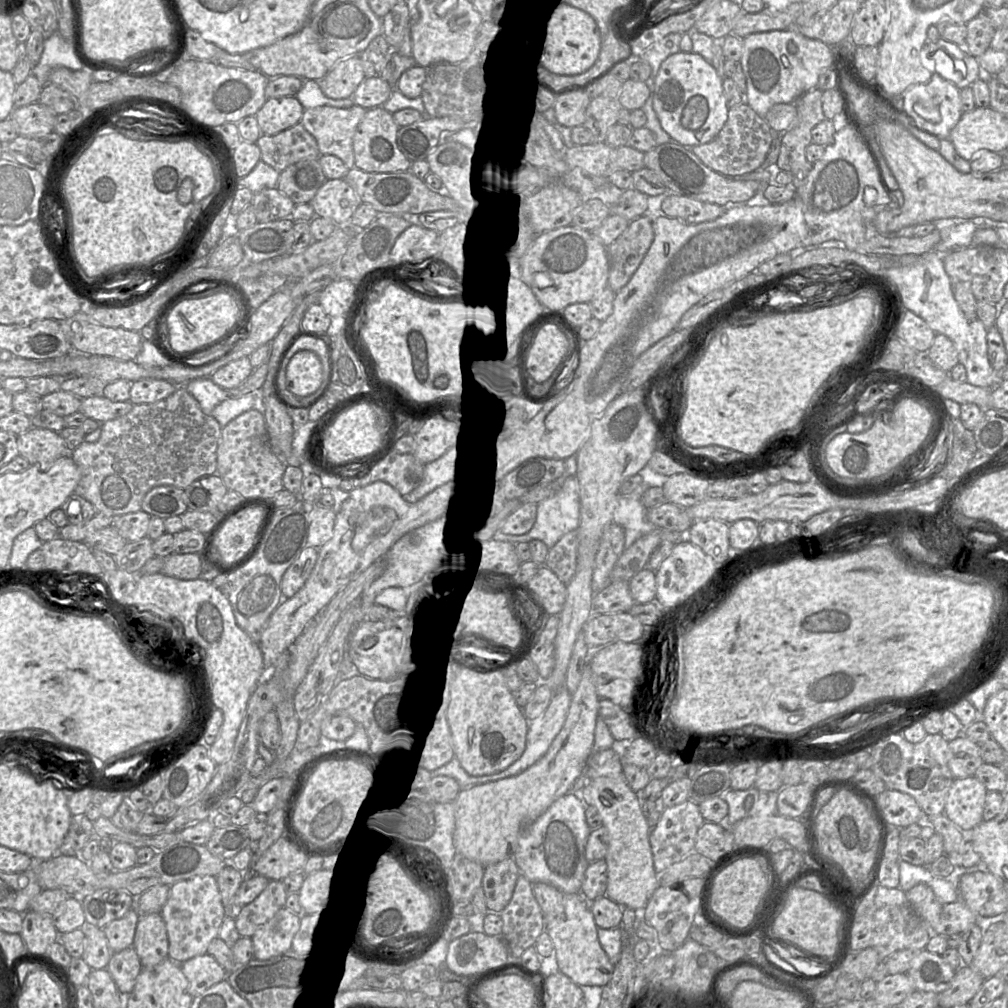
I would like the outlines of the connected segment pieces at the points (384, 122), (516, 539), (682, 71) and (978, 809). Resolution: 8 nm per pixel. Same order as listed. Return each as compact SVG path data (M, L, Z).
M381 107L367 109L353 136L355 167L365 172L386 173L409 171L412 162L400 151L397 143L399 126L393 114Z
M564 476L559 491L552 497L537 504L536 520L529 532L519 536L499 536L494 542L516 545L520 542L540 540L551 549L565 534L577 530L580 521L580 488L576 476Z
M677 52L660 65L654 82L653 109L672 141L687 148L712 141L725 125L728 105L722 78L714 67L694 52Z
M975 776L955 778L946 799L945 815L963 832L971 832L983 821L987 792Z

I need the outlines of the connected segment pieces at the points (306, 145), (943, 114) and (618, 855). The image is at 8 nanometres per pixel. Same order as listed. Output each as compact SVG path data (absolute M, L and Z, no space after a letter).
M301 123L276 135L261 134L255 143L261 151L261 160L279 172L301 160L320 156L315 138Z
M935 25L928 28L927 36L928 39L920 52L920 60L923 67L932 76L928 82L913 85L904 91L902 94L902 108L912 117L919 129L932 133L939 139L946 139L963 114L960 89L936 73L935 61L928 52L928 44L940 38L939 31Z
M599 777L583 788L584 800L597 808L603 826L608 830L609 846L604 857L607 864L606 896L634 910L643 910L659 887L659 875L653 863L649 842L650 827L641 809L640 795L634 792L626 779Z

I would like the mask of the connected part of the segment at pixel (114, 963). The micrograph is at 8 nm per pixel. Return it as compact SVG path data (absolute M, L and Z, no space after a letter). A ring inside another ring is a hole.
M133 946L113 953L106 967L116 987L123 996L129 995L136 978L142 970L142 964Z

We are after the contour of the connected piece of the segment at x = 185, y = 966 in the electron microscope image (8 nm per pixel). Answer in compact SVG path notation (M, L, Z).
M208 953L186 960L181 963L181 969L192 997L226 979L228 975L226 969Z

